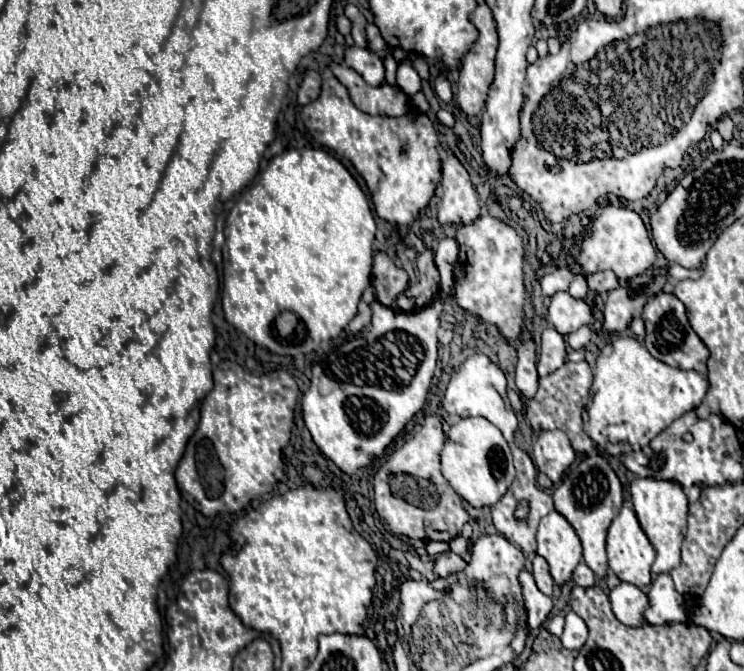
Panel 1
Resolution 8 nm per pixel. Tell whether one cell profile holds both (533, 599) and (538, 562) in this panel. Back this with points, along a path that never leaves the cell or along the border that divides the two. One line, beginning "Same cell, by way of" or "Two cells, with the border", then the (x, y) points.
Two cells, with the border (532, 572), (532, 575), (534, 576), (534, 581), (536, 582), (538, 589), (542, 593), (544, 593), (544, 595), (554, 597)

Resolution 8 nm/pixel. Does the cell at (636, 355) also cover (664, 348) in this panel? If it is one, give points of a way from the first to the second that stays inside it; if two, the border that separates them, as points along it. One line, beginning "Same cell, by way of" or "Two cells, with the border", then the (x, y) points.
Two cells, with the border (644, 341), (646, 349), (658, 361), (662, 361), (662, 363), (666, 363), (666, 365), (676, 369), (694, 370), (707, 376)

